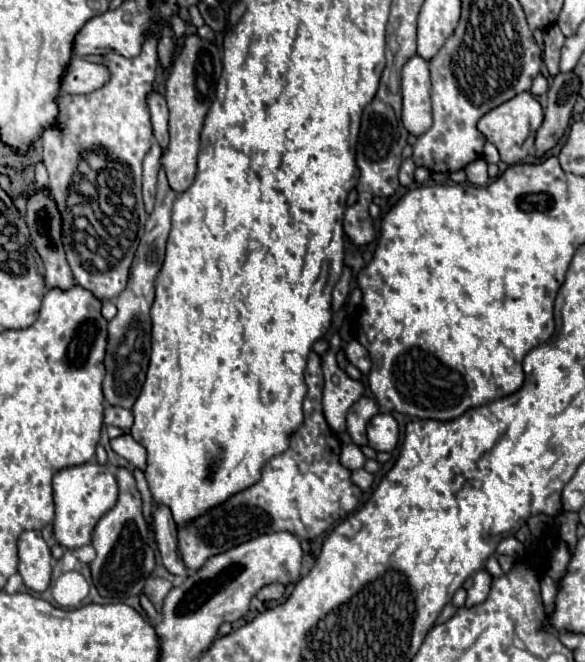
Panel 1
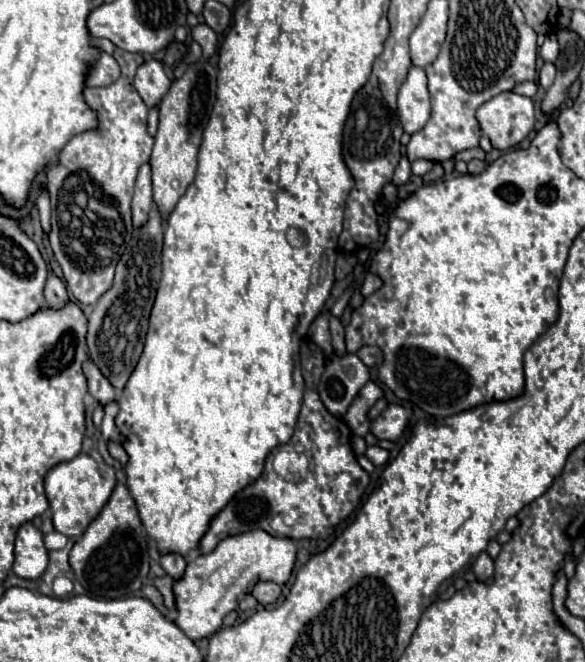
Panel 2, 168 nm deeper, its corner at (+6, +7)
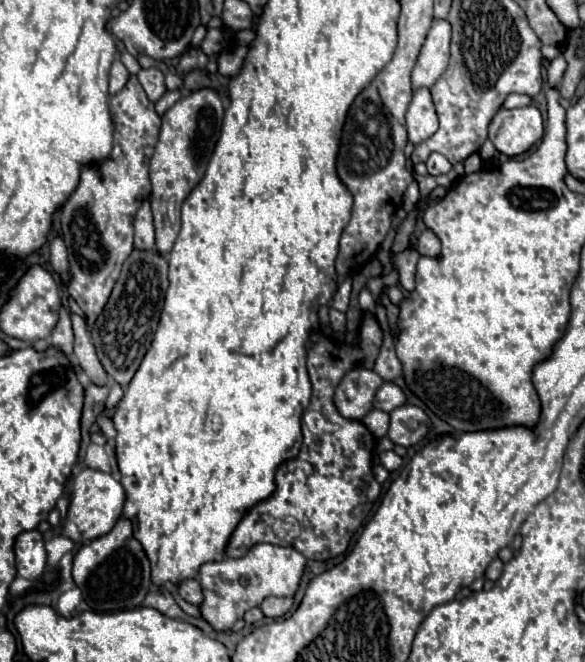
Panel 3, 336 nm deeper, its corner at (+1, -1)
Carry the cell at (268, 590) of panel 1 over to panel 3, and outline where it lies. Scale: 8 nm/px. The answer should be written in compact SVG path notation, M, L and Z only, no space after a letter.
M268 596L262 604L260 604L260 610L264 612L264 616L268 618L280 618L284 614L290 612L294 600L292 598L278 598L278 596Z

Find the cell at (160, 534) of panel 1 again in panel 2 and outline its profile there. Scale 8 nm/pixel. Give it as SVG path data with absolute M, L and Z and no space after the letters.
M165 554L161 556L161 566L173 580L179 580L185 572L185 558L179 554Z

